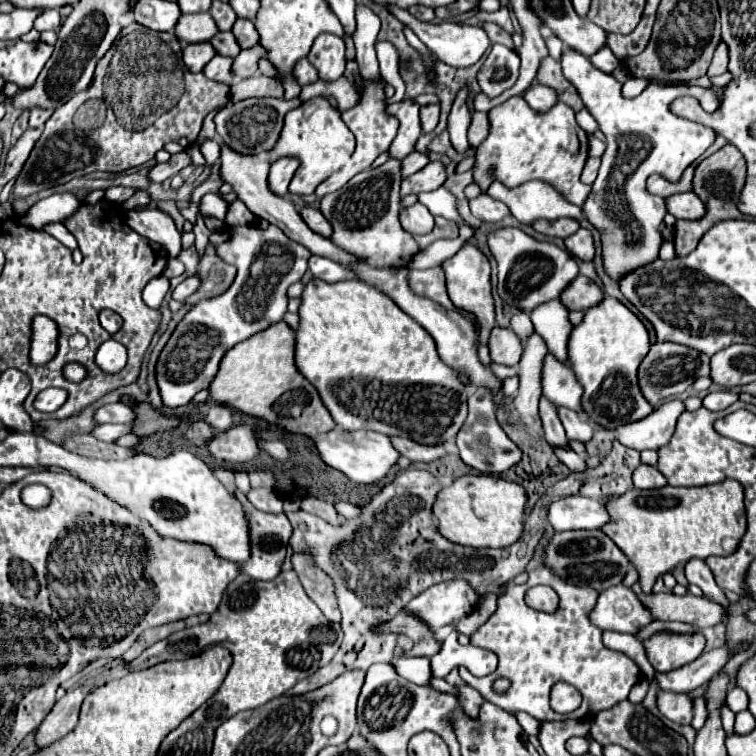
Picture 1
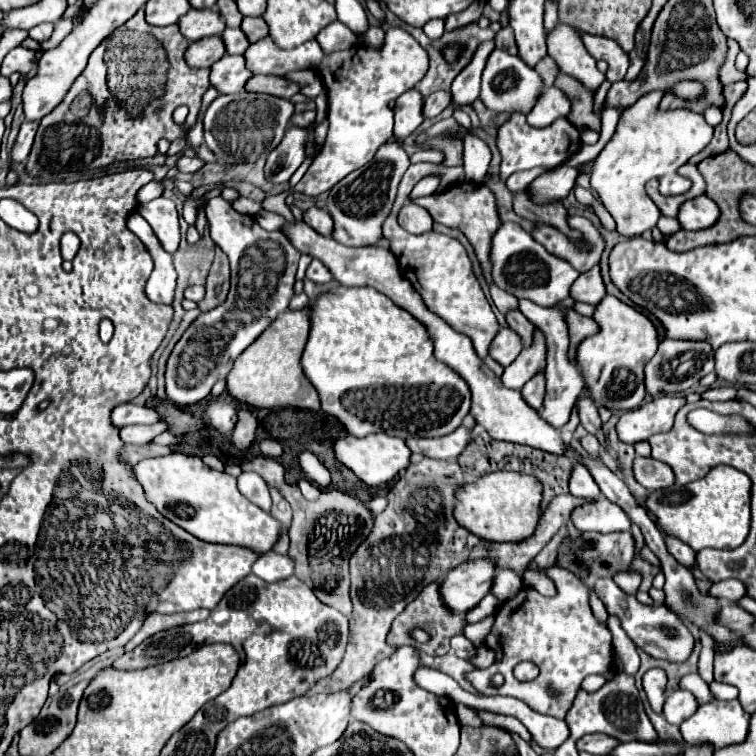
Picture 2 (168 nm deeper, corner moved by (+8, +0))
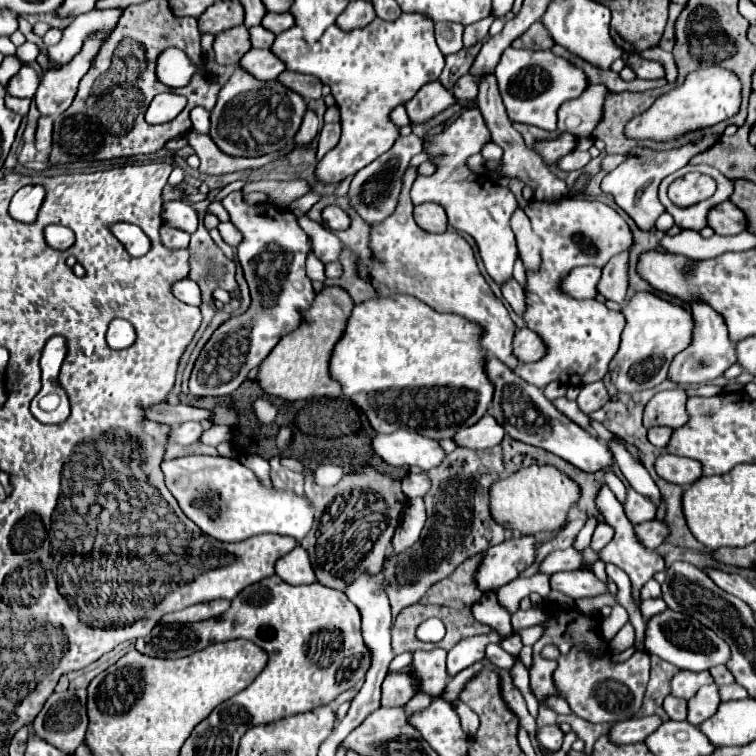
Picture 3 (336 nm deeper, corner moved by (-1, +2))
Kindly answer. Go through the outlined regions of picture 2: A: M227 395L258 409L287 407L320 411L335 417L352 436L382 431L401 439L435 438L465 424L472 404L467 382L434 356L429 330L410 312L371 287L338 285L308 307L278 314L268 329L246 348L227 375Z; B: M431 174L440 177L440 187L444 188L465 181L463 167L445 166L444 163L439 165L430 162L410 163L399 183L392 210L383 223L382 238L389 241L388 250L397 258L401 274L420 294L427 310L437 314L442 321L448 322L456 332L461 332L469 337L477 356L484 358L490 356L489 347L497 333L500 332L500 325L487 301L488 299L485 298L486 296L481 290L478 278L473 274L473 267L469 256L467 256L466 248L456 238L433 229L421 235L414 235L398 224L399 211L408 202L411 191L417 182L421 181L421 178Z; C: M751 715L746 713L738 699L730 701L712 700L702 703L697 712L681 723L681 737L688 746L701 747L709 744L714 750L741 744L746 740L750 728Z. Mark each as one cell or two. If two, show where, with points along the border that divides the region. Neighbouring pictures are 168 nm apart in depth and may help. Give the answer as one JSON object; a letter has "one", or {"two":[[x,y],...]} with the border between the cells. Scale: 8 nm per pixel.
{"A":{"two":[[309,306],[308,338],[300,363],[304,375],[318,394],[321,409]]},"B":"one","C":"one"}

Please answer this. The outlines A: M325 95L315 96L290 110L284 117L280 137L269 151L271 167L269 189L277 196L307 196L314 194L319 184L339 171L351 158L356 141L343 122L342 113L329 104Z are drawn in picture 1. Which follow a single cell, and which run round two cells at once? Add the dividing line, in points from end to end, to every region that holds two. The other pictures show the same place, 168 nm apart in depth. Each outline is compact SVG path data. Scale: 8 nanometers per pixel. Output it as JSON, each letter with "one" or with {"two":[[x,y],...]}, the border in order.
{"A":{"two":[[271,162],[287,155],[291,155],[299,162],[291,180],[287,184],[289,195]]}}

